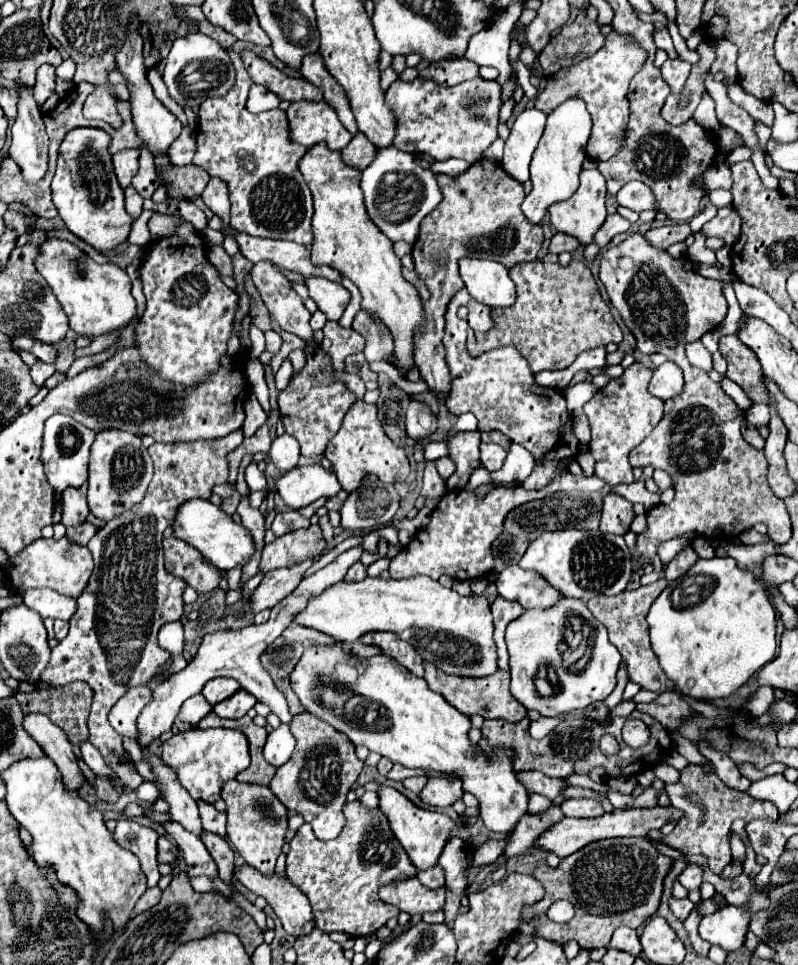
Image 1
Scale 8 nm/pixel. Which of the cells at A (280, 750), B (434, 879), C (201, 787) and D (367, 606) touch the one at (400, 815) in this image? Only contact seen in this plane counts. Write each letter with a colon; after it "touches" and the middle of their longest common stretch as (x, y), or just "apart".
A: apart
B: touches (428, 868)
C: apart
D: apart

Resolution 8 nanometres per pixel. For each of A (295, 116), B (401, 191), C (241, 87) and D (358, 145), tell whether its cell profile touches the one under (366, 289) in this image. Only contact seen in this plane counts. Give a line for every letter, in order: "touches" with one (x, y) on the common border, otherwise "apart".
A: touches (326, 146)
B: touches (368, 215)
C: touches (311, 196)
D: touches (348, 164)

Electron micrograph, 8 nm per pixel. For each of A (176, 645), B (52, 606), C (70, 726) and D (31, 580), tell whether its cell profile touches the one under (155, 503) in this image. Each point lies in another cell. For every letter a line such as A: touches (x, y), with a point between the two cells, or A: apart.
A: touches (162, 646)
B: touches (76, 610)
C: touches (91, 702)
D: touches (90, 555)

